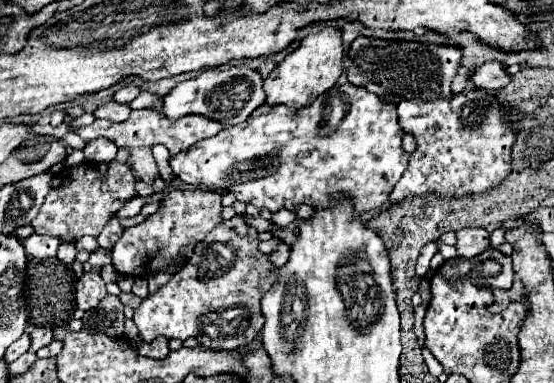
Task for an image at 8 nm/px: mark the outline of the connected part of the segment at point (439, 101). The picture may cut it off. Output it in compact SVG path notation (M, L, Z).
M357 37L349 49L347 55L347 77L349 83L357 85L357 87L365 87L369 93L379 95L385 101L391 101L393 105L397 105L399 111L399 123L403 127L405 133L411 133L417 139L417 151L409 157L409 167L405 171L405 175L399 179L399 183L395 185L393 193L389 195L389 199L393 203L403 201L407 195L423 195L423 193L437 193L437 195L455 195L455 197L463 197L469 193L483 193L487 189L493 189L497 185L503 183L503 179L509 175L511 171L511 145L515 141L515 129L513 129L513 119L509 119L509 113L505 113L505 109L497 103L495 97L491 97L487 91L483 89L471 89L465 91L461 95L453 95L451 93L451 81L457 75L459 69L459 61L461 61L461 49L459 47L439 47L439 45L423 45L423 43L407 43L407 41L381 41L381 39L367 39L367 37Z

